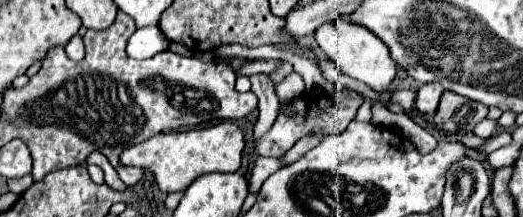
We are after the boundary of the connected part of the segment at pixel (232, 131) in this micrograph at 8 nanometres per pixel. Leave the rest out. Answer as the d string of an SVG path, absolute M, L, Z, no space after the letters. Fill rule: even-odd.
M221 122L211 128L157 134L147 142L127 146L127 150L121 152L121 162L127 166L151 170L161 192L185 192L193 180L203 174L235 172L241 166L243 148L245 140L241 128L233 122Z

